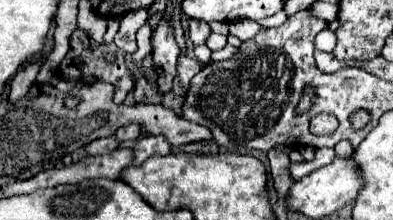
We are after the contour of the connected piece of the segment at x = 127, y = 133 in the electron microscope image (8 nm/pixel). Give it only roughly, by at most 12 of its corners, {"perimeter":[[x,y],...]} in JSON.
{"perimeter":[[138,124],[116,130],[120,142],[132,142],[140,136]]}

